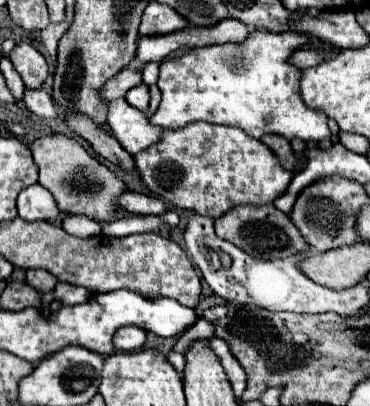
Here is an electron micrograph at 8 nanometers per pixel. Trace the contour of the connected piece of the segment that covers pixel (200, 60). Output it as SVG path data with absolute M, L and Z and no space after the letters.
M251 30L245 42L225 42L189 50L177 58L161 62L159 90L163 100L157 112L149 118L151 124L179 130L191 122L211 122L237 126L253 138L263 134L279 134L287 140L299 138L305 142L329 140L327 118L319 110L309 110L301 102L299 80L301 70L289 62L293 50L305 46L301 34L265 34Z

